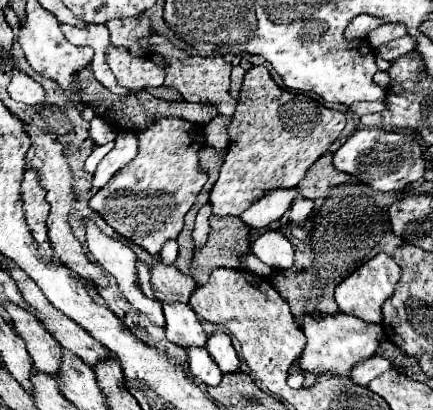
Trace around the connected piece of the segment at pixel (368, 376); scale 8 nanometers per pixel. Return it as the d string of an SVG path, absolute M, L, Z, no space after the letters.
M372 356L372 358L368 358L368 360L360 362L360 364L356 364L356 368L352 370L352 380L356 380L356 384L366 386L366 384L374 380L380 372L386 372L386 370L390 370L390 368L394 368L394 366L392 366L388 360L384 360L384 358L380 358L380 356Z

